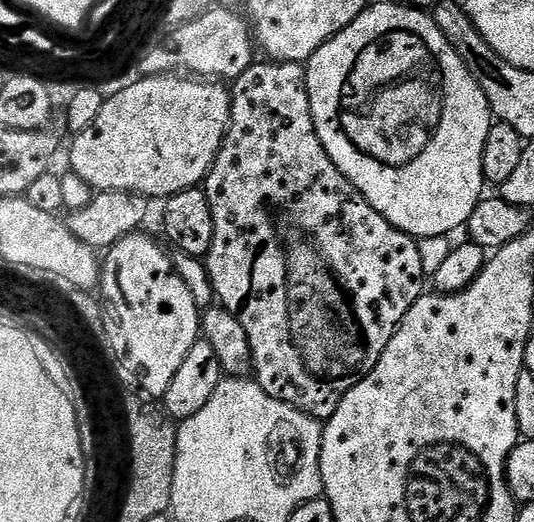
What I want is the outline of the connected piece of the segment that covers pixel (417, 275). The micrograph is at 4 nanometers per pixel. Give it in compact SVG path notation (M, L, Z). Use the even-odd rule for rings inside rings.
M272 60L254 61L253 65L247 68L247 72L240 74L232 83L231 97L233 100L233 107L231 108L231 116L229 117L229 130L225 133L225 139L219 148L217 158L213 161L213 167L209 169L209 175L205 177L203 183L205 195L211 204L211 216L215 220L215 240L211 240L211 248L205 253L203 261L207 268L207 272L211 276L211 284L213 285L213 293L216 301L220 303L224 309L230 310L232 314L238 315L243 324L243 332L247 332L247 340L251 344L251 356L253 357L252 373L255 375L255 381L263 388L263 392L267 392L267 396L271 396L275 400L285 402L288 406L292 406L294 411L302 414L309 414L312 418L318 420L328 420L331 416L335 416L335 408L339 408L343 396L347 396L347 392L351 392L351 388L355 388L355 384L359 384L359 380L367 377L371 372L371 368L375 368L379 356L383 356L387 344L391 344L391 336L395 336L395 332L399 328L403 316L407 316L407 312L410 308L421 299L422 294L426 293L427 277L423 272L422 257L419 256L419 248L417 247L418 239L412 238L409 234L404 234L399 228L395 228L390 224L386 218L379 216L379 212L375 212L375 208L371 208L371 204L367 204L367 200L347 180L347 176L343 176L343 172L339 172L339 168L333 163L331 156L327 156L327 152L323 148L323 144L317 135L315 120L311 116L311 100L309 99L309 93L305 87L305 66L302 65L302 63L275 62Z

